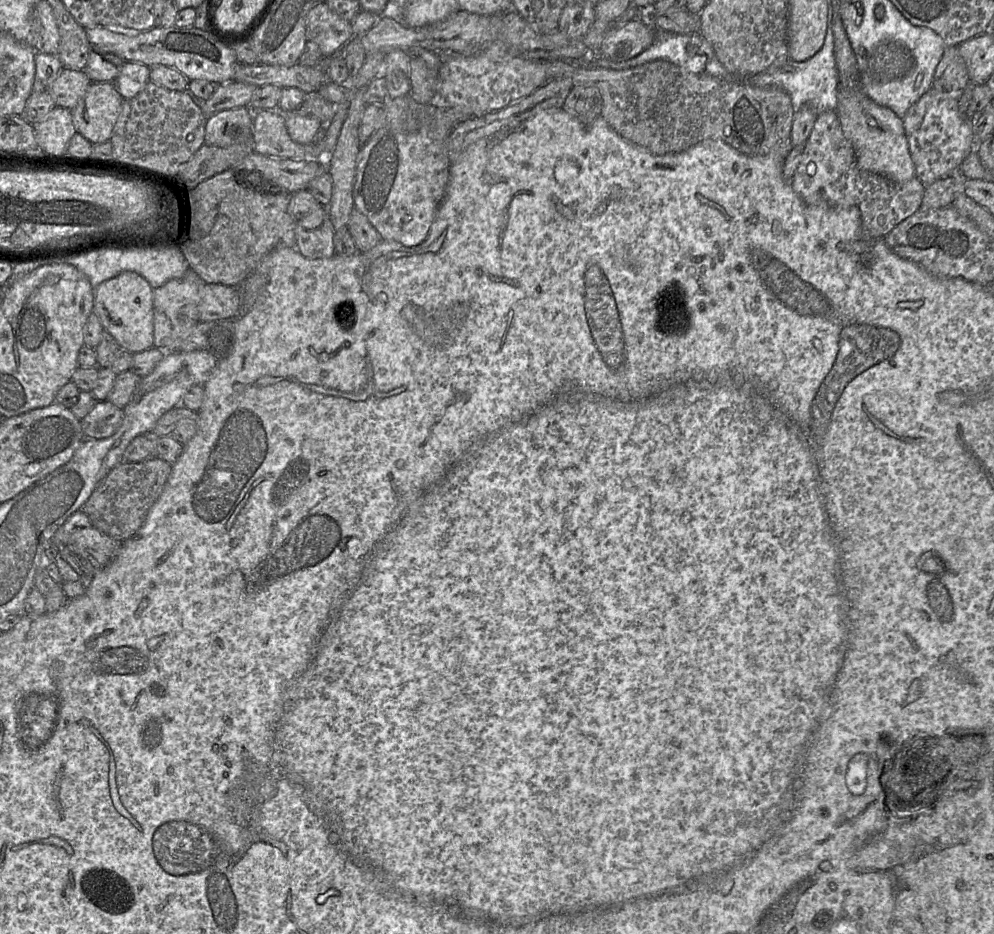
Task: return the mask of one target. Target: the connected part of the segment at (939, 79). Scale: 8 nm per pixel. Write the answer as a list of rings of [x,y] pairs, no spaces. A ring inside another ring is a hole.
[[[948,46],[936,67],[931,87],[959,99],[970,83],[965,61],[958,46]]]

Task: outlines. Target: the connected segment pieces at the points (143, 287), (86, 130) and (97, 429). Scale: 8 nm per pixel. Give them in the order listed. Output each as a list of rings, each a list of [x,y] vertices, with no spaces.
[[[122,272],[100,283],[93,293],[93,314],[122,349],[139,353],[153,347],[153,288],[141,275],[136,272]]]
[[[92,82],[77,105],[71,109],[76,132],[92,144],[109,141],[124,99],[114,83]]]
[[[107,400],[96,402],[81,420],[86,439],[104,439],[112,436],[121,426],[124,411]]]

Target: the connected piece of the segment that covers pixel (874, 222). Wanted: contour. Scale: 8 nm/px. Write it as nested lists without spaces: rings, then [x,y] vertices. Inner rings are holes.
[[[835,110],[818,114],[805,142],[801,162],[791,179],[791,186],[808,205],[826,203],[838,208],[857,206],[861,213],[864,239],[884,238],[919,209],[925,191],[925,186],[917,177],[899,183],[859,168],[854,148],[844,136]]]

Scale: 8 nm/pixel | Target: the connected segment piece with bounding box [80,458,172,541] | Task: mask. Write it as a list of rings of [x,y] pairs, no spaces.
[[[160,458],[141,462],[121,462],[99,483],[80,509],[102,533],[117,541],[134,536],[144,525],[151,507],[161,496],[172,465]]]

